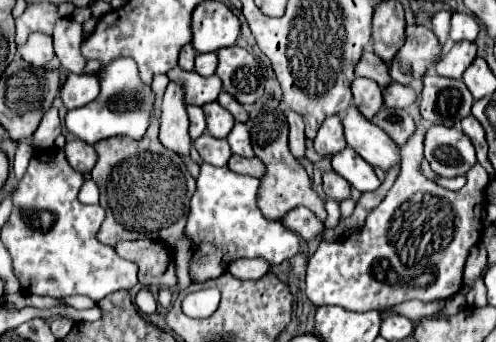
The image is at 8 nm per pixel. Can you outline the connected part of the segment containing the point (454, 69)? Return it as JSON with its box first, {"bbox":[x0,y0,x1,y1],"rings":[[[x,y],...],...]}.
{"bbox":[435,40,477,78],"rings":[[[461,40],[453,44],[453,48],[435,64],[435,70],[439,76],[461,78],[463,72],[469,68],[469,64],[475,60],[475,56],[477,56],[475,42]]]}

